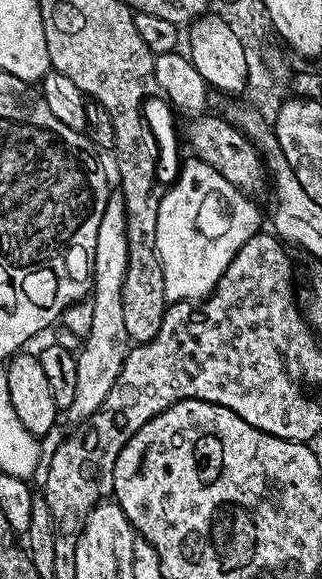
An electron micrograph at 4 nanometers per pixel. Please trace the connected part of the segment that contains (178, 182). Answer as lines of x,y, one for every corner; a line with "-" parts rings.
191,157
190,162
183,161
178,171
177,177
174,179
170,190
161,195
158,203
158,219
156,220
156,248
160,256
160,264
164,268
164,288
166,289
167,303
172,302
192,302
201,300
214,290
215,284
220,280
220,276
224,272
224,268
228,268
228,264
232,260
232,256
236,256
239,248
250,239
253,234
259,233
258,226
258,210
253,206
251,199
243,194
238,187
232,185
228,180
224,180
224,176
220,176
220,172
216,172
216,168
212,168
208,164
204,164
199,158

